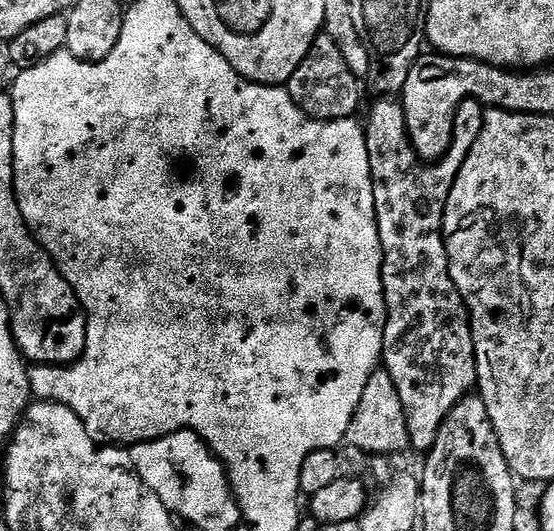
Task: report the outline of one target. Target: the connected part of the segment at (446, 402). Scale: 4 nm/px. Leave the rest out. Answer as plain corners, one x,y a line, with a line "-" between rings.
396,99
376,100
380,101
374,102
372,110
368,113
368,121
366,120
366,124
364,125
364,138
366,138
366,151
370,155
370,175
374,183
374,207
376,208
376,218
378,219
380,242
382,243
382,251
384,252
382,283
384,284
384,298
386,299
388,318
384,324
384,355
382,365
383,368
388,370
390,379
394,379
394,387
398,391
398,399
402,399
402,407
406,415
406,427
408,428
409,446
413,450
417,449
420,455
424,455
427,454
429,449
434,447
434,443
438,439
438,431
442,427
446,415
450,415
450,411
463,397
469,396
473,392
473,382
476,379
476,352
474,351
474,339
472,338
472,321
468,317
468,308
464,306
464,300
458,291
458,287
454,287
454,279
450,279
450,271
448,270
448,246
444,239
444,212
446,211
448,196
456,182
458,171
462,167
462,163
466,159
470,147
474,147
474,139
478,139
478,135
482,131
485,106
476,99
463,101
456,112
456,124
452,130
452,146
448,148
448,154
438,162
425,163
420,160
420,157
414,151
411,139
408,138
408,128
406,127
406,119
404,118
403,104

